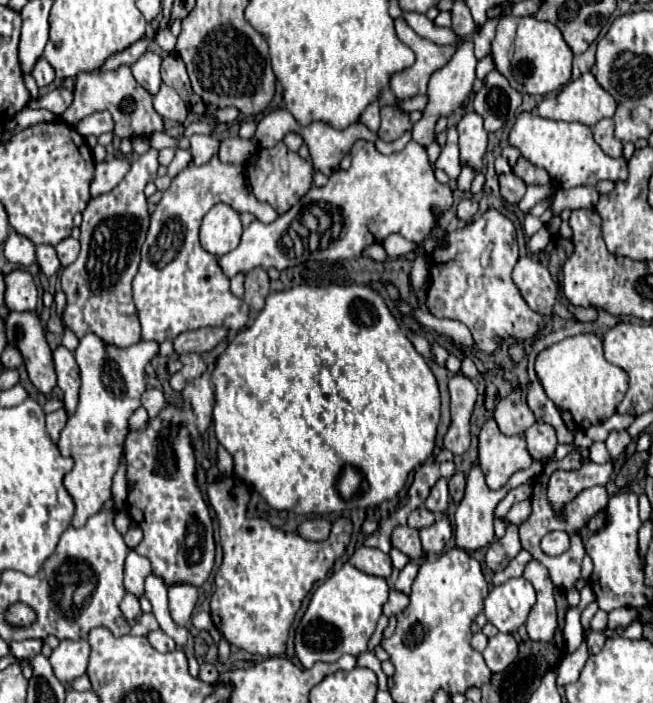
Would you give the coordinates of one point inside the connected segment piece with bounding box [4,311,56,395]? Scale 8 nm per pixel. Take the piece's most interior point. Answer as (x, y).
(24, 331)

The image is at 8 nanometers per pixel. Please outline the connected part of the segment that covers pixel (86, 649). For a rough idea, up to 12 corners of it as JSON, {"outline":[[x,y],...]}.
{"outline":[[64,639],[50,655],[64,685],[86,673],[90,645]]}

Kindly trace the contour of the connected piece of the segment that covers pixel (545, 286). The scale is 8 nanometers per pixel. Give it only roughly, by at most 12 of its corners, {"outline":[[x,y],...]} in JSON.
{"outline":[[520,257],[512,279],[532,311],[552,315],[556,285]]}

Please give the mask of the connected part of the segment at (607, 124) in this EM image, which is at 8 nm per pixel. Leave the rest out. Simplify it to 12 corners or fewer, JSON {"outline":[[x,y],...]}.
{"outline":[[614,121],[594,125],[594,139],[610,157],[622,157],[622,141],[614,135]]}

